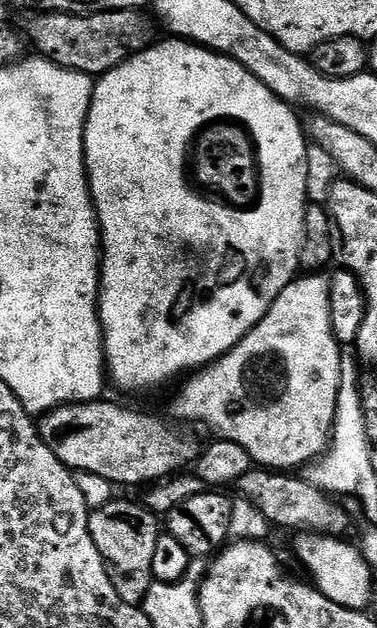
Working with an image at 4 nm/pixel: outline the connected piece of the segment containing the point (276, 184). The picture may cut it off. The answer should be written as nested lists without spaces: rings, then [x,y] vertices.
[[[168,40],[169,42],[156,41],[139,54],[125,59],[119,66],[113,67],[95,82],[95,91],[91,97],[91,107],[87,113],[87,127],[83,137],[83,148],[87,160],[87,177],[91,183],[91,200],[95,203],[95,212],[99,215],[99,229],[101,231],[101,281],[99,283],[99,322],[103,325],[103,353],[105,355],[105,366],[109,371],[109,378],[116,382],[123,390],[151,390],[154,386],[163,386],[174,378],[182,379],[192,372],[202,370],[223,354],[227,354],[238,344],[241,339],[251,331],[256,324],[269,312],[269,308],[281,296],[281,292],[290,283],[295,281],[300,273],[299,253],[303,247],[303,225],[307,219],[307,207],[309,199],[307,196],[307,147],[309,145],[305,126],[299,123],[296,112],[290,105],[278,98],[269,88],[265,86],[255,75],[237,63],[234,59],[224,54],[216,53],[206,46],[196,45],[192,41]]]

